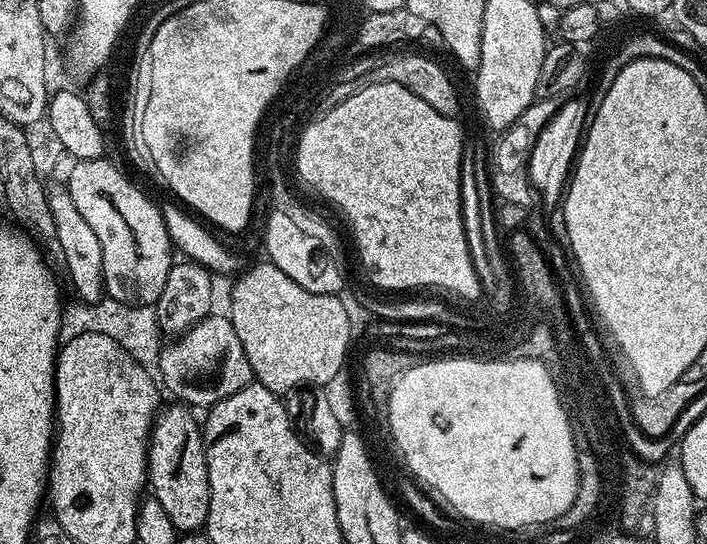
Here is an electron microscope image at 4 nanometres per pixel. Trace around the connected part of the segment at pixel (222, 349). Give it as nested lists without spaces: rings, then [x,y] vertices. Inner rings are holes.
[[[209,314],[175,342],[173,348],[165,347],[161,351],[158,374],[164,378],[165,386],[177,396],[177,401],[188,406],[197,404],[201,410],[207,410],[230,398],[230,394],[238,394],[238,390],[243,389],[240,380],[253,383],[246,350],[242,350],[242,342],[238,342],[238,334],[234,334],[234,326],[227,315]]]

